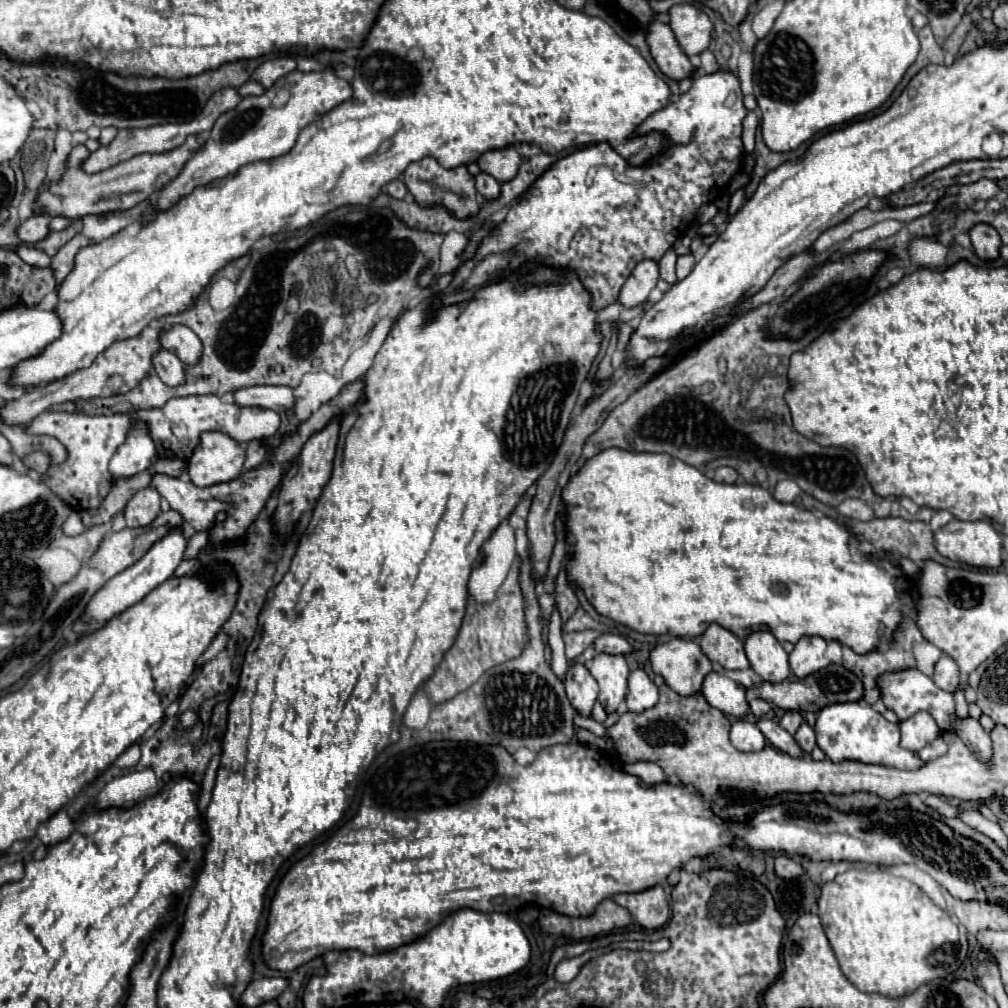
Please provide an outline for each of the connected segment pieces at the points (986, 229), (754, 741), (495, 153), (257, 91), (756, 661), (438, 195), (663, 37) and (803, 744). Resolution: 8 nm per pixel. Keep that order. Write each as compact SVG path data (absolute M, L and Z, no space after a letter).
M988 224L974 226L970 230L970 240L972 240L976 256L980 260L996 260L996 258L1000 258L1002 240L1000 240L998 232L992 226L988 226Z
M736 720L730 730L730 742L740 752L758 752L766 746L766 738L756 728L756 724L746 720Z
M514 146L488 150L488 152L480 154L478 166L482 172L494 176L498 182L506 182L516 176L518 166L520 166L520 154L516 152Z
M250 80L250 82L246 82L242 88L238 88L238 92L240 92L242 96L260 96L260 94L266 92L266 88L264 88L262 84Z
M754 632L744 644L746 656L754 672L758 672L766 682L782 682L792 676L788 654L782 644L770 632Z
M426 158L422 162L414 162L412 166L408 166L408 170L402 174L408 190L414 194L416 202L422 206L428 206L430 202L442 202L454 216L458 218L466 218L470 214L474 214L474 210L478 210L478 192L474 186L474 176L468 172L468 168L462 164L458 168L442 168L438 162L432 162L434 158Z
M654 20L654 26L650 26L650 34L646 36L646 40L650 42L650 52L662 74L674 78L676 82L682 82L696 74L696 68L690 64L690 58L680 48L668 24Z
M804 722L800 728L798 728L798 732L794 734L794 740L798 742L798 746L802 748L802 752L804 754L810 754L812 752L812 748L816 746L816 738L814 738L814 730Z

